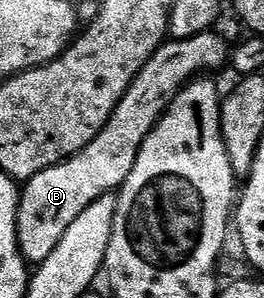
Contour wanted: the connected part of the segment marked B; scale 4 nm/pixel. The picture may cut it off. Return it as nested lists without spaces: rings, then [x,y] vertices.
[[[212,31],[193,39],[168,40],[160,45],[143,70],[135,76],[135,82],[120,99],[106,127],[77,155],[33,175],[22,186],[17,239],[19,250],[28,263],[37,267],[49,259],[49,255],[53,255],[53,247],[61,243],[61,235],[69,231],[73,219],[77,219],[77,215],[81,215],[89,203],[97,203],[97,199],[106,193],[115,193],[123,188],[125,179],[129,179],[129,171],[133,171],[133,163],[137,163],[137,155],[145,139],[182,89],[200,75],[210,74],[207,73],[210,69],[219,69],[228,64],[229,45],[227,49],[226,43],[217,34]]]

